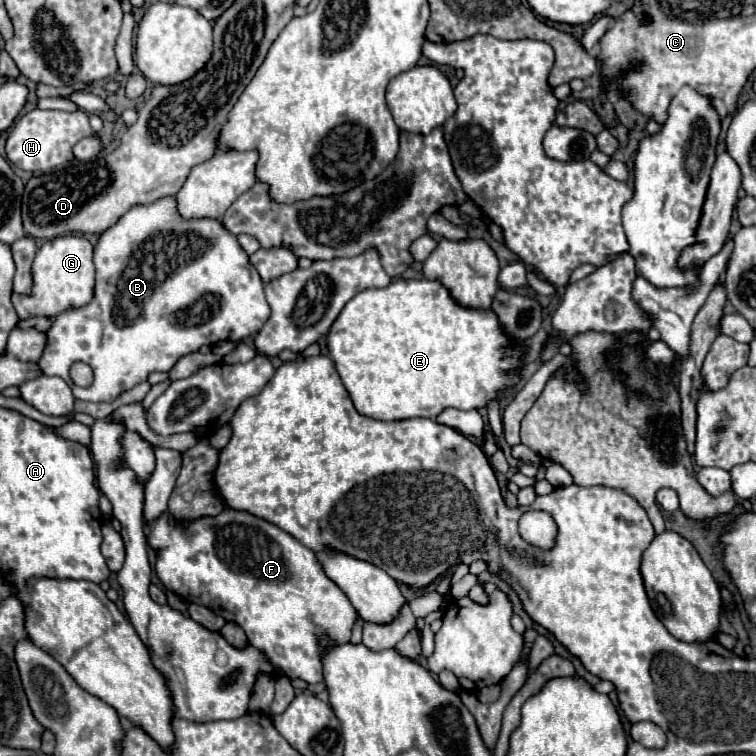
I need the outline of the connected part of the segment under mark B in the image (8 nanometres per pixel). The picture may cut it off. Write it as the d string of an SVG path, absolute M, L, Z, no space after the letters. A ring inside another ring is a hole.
M163 196L151 204L137 204L127 210L111 228L107 228L95 246L95 298L89 306L67 310L53 318L47 334L47 344L39 360L47 376L63 378L76 399L91 402L111 402L121 392L145 382L151 372L169 372L175 362L203 344L213 346L221 340L239 342L257 334L269 318L269 304L263 294L259 272L253 276L249 254L237 242L237 236L227 232L215 218L185 220L179 214L177 198ZM73 362L87 362L93 368L95 380L89 388L79 388L69 378Z

